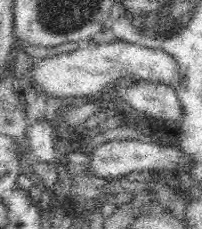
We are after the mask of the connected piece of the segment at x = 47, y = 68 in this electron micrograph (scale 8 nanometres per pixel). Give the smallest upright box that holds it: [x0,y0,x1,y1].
[33,40,179,98]

